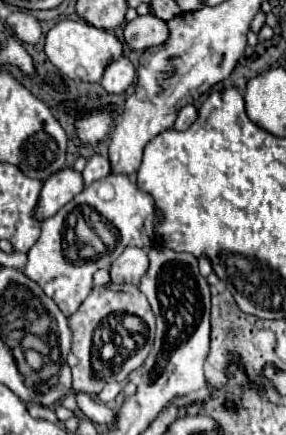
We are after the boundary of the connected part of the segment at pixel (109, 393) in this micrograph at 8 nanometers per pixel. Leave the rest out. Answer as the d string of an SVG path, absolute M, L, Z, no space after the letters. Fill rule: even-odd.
M111 381L111 383L107 383L107 387L105 387L97 397L99 397L99 401L109 403L109 401L113 401L119 393L121 393L121 385L119 385L117 381Z

